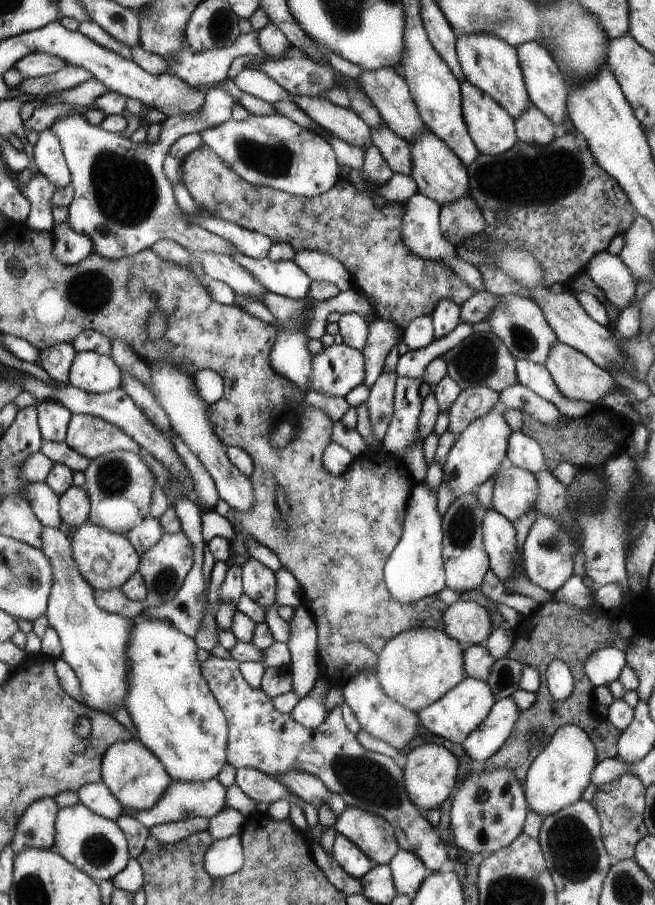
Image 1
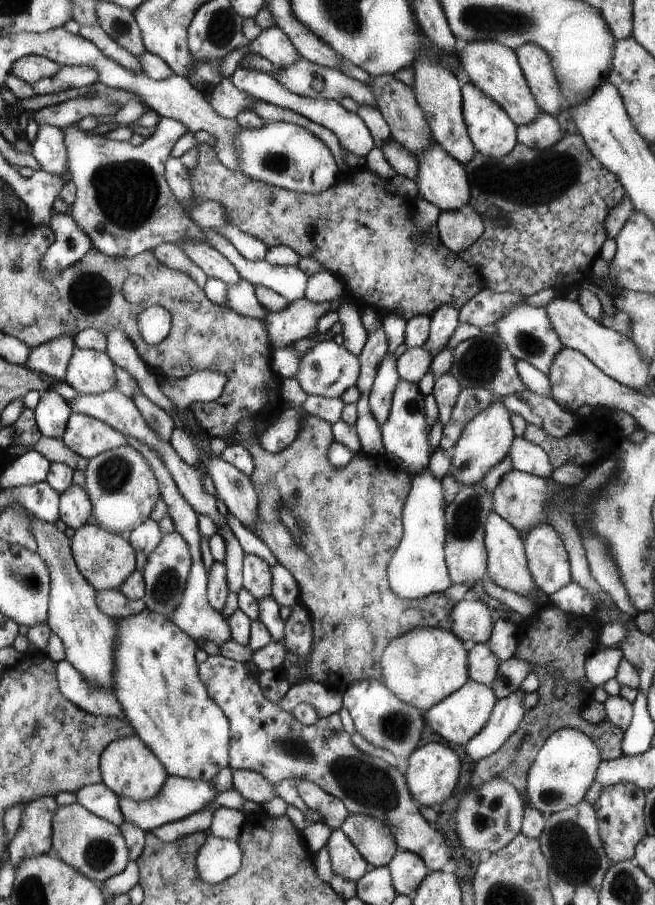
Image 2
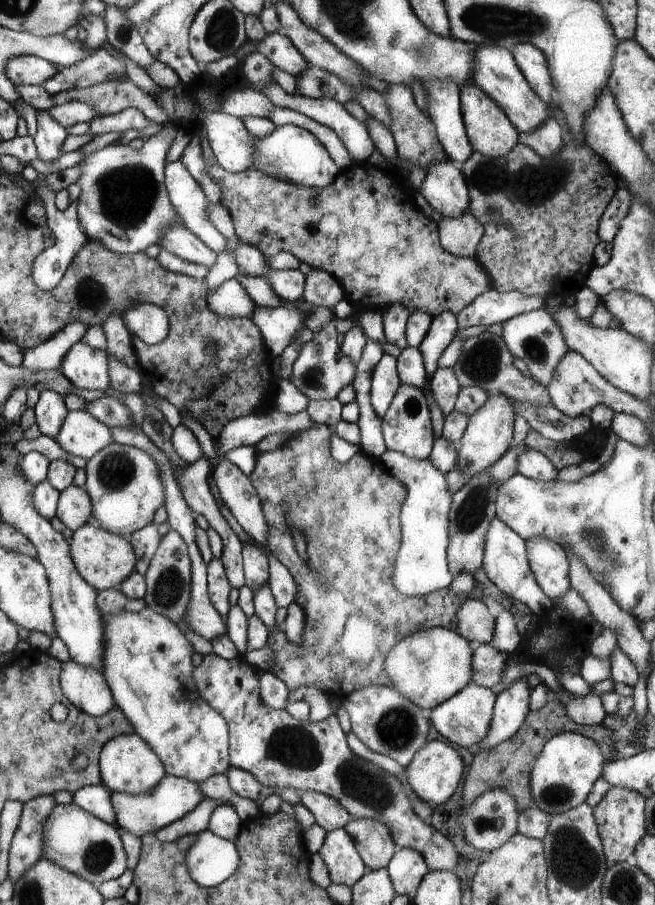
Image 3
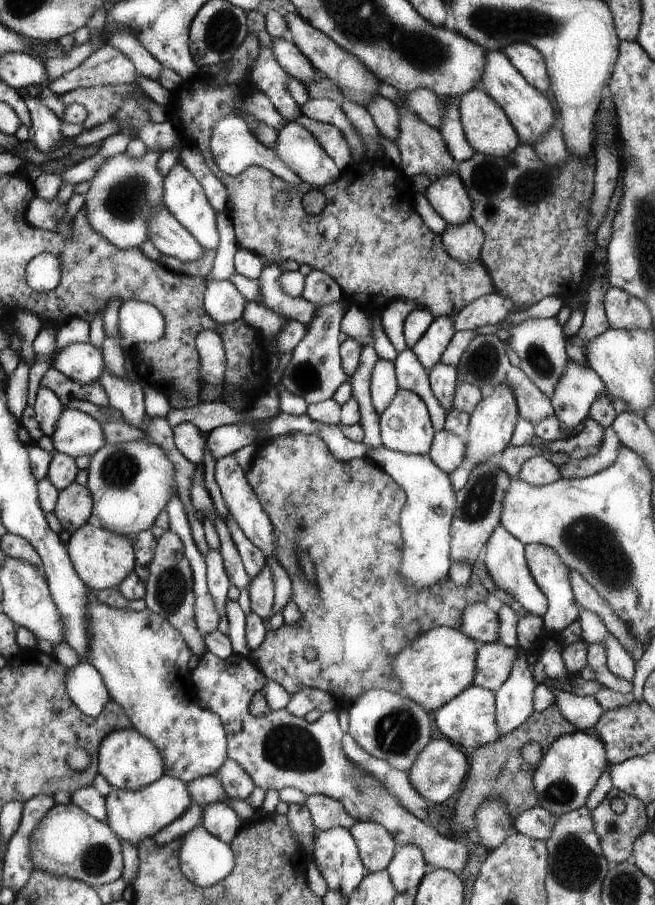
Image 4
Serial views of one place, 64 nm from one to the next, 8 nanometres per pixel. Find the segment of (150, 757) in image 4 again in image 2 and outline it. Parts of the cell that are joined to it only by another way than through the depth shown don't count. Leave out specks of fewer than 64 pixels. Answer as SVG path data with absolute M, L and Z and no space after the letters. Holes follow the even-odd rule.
M129 736L111 742L99 760L101 766L101 782L117 794L117 798L129 798L135 802L151 800L167 782L169 772L161 764L161 760L145 746L145 742L139 736Z

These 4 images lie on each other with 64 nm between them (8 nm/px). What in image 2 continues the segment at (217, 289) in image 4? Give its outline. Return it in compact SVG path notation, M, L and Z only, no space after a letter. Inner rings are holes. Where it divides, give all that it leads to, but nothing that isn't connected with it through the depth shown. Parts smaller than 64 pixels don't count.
M239 280L237 284L227 284L225 302L221 306L245 318L255 318L255 320L265 320L267 314L267 310L255 298L253 284L247 280Z

